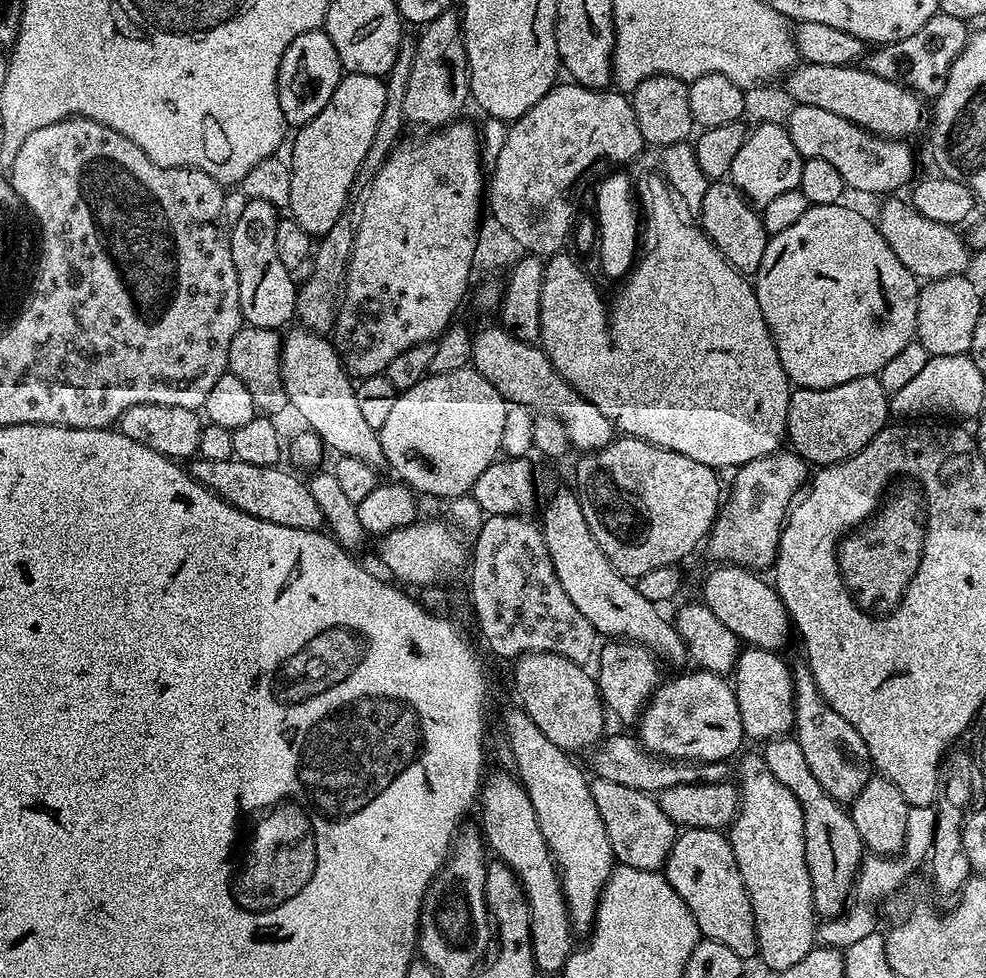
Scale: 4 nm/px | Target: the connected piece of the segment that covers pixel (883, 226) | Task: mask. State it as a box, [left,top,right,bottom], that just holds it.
[878,198,970,282]

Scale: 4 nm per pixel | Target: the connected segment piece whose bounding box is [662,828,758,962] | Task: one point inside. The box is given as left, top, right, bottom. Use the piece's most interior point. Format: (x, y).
(701, 866)

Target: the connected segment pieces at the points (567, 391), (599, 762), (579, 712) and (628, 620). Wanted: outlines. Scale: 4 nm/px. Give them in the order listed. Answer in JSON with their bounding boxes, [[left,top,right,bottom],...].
[[471,326,614,454],[591,735,729,794],[512,652,606,754],[542,487,689,665]]

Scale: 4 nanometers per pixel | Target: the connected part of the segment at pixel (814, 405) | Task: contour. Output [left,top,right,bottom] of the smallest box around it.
[787,376,890,465]

